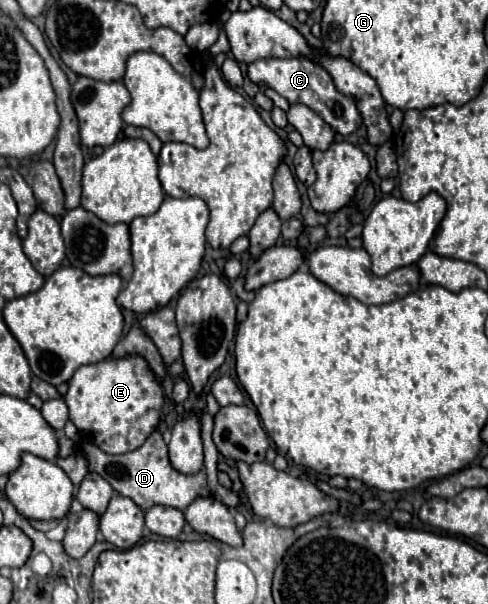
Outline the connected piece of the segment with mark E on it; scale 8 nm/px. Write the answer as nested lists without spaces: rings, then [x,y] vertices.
[[[126,354],[122,358],[106,358],[80,366],[68,382],[64,402],[82,438],[106,454],[124,454],[140,448],[160,424],[164,392],[148,362],[138,354]]]

